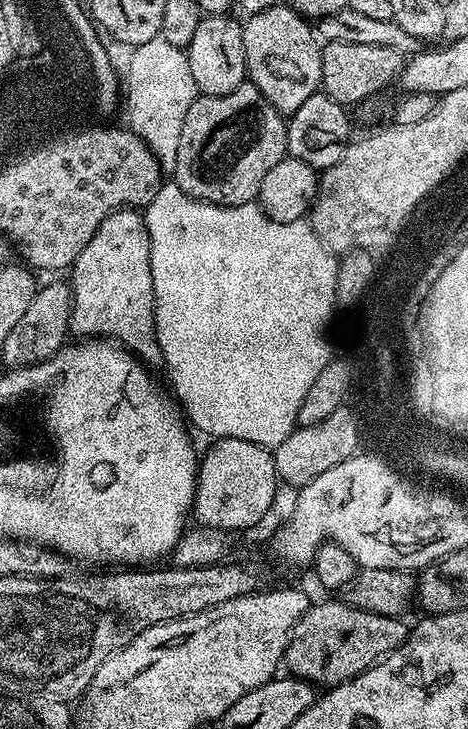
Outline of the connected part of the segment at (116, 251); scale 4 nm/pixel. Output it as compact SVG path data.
M129 207L111 212L94 230L94 238L86 242L82 254L70 269L72 290L72 319L70 328L80 338L107 338L128 349L137 360L145 365L159 365L160 347L156 341L156 315L154 306L154 278L150 270L150 238L144 225L143 215Z

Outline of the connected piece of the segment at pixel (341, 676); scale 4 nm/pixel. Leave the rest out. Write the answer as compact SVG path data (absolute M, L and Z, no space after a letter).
M343 599L324 600L321 604L313 603L298 618L298 622L292 631L292 637L288 639L288 648L284 652L283 663L288 664L287 671L293 676L299 676L301 680L307 680L313 686L335 686L343 680L353 680L358 674L362 674L373 664L377 664L404 640L408 639L409 625L403 624L403 619L394 616L383 616L367 612L361 608L355 608L345 604Z

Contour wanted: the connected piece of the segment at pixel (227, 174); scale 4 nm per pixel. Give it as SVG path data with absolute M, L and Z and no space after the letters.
M245 82L238 86L238 90L230 90L230 94L222 94L221 96L197 95L196 101L190 106L190 110L186 110L186 122L182 122L182 138L178 138L178 158L174 169L174 175L176 175L174 176L174 183L186 195L193 196L195 200L204 200L207 204L221 204L223 208L238 206L239 204L250 204L260 195L262 178L266 178L266 174L270 174L270 170L274 170L274 166L278 166L278 162L285 159L287 150L288 125L285 117L262 95L258 90L258 86Z

